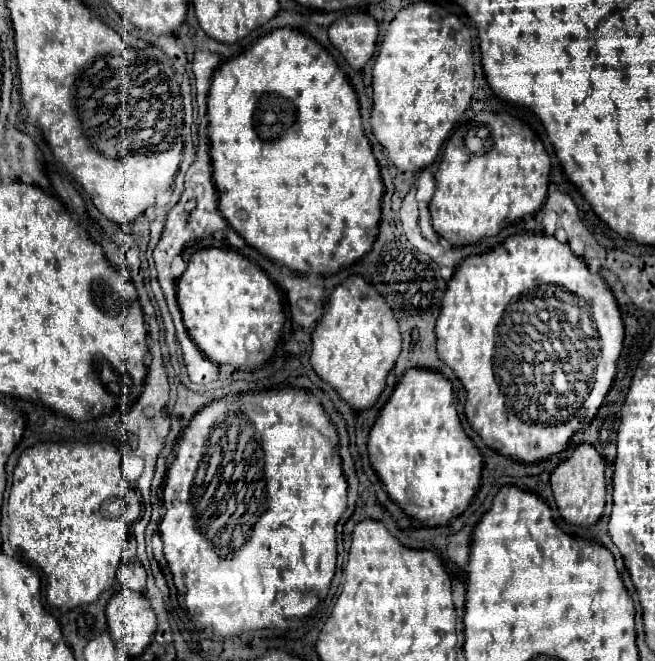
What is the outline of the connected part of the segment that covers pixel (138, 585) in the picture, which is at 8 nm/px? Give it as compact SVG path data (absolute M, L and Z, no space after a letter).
M138 560L122 564L118 568L116 581L121 587L130 588L134 592L140 592L140 594L146 592L146 572Z

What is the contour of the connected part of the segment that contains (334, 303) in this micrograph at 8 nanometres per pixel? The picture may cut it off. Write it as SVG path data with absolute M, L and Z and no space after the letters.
M354 274L330 294L326 312L312 332L310 364L354 410L364 410L384 390L386 376L400 354L400 344L400 326L396 324L396 316L392 316L392 308L384 304L384 296L372 284Z

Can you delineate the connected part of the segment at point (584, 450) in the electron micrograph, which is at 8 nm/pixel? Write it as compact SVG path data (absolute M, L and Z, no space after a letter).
M576 444L572 450L572 456L566 458L556 466L556 470L550 474L550 486L554 492L556 506L560 510L560 516L578 526L588 526L598 522L598 518L604 512L604 496L606 496L606 478L604 478L606 462L604 458L592 448L592 444Z

